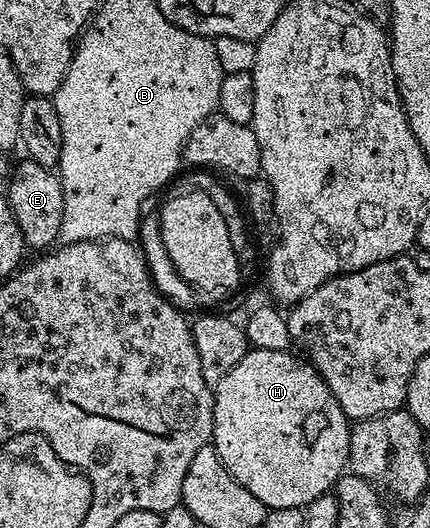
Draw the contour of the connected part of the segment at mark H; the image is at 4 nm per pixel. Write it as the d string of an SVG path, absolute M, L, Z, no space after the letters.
M249 347L242 362L222 378L212 397L210 443L228 473L267 509L305 508L314 498L329 495L348 468L352 433L348 415L338 406L314 365L292 355L291 351Z

